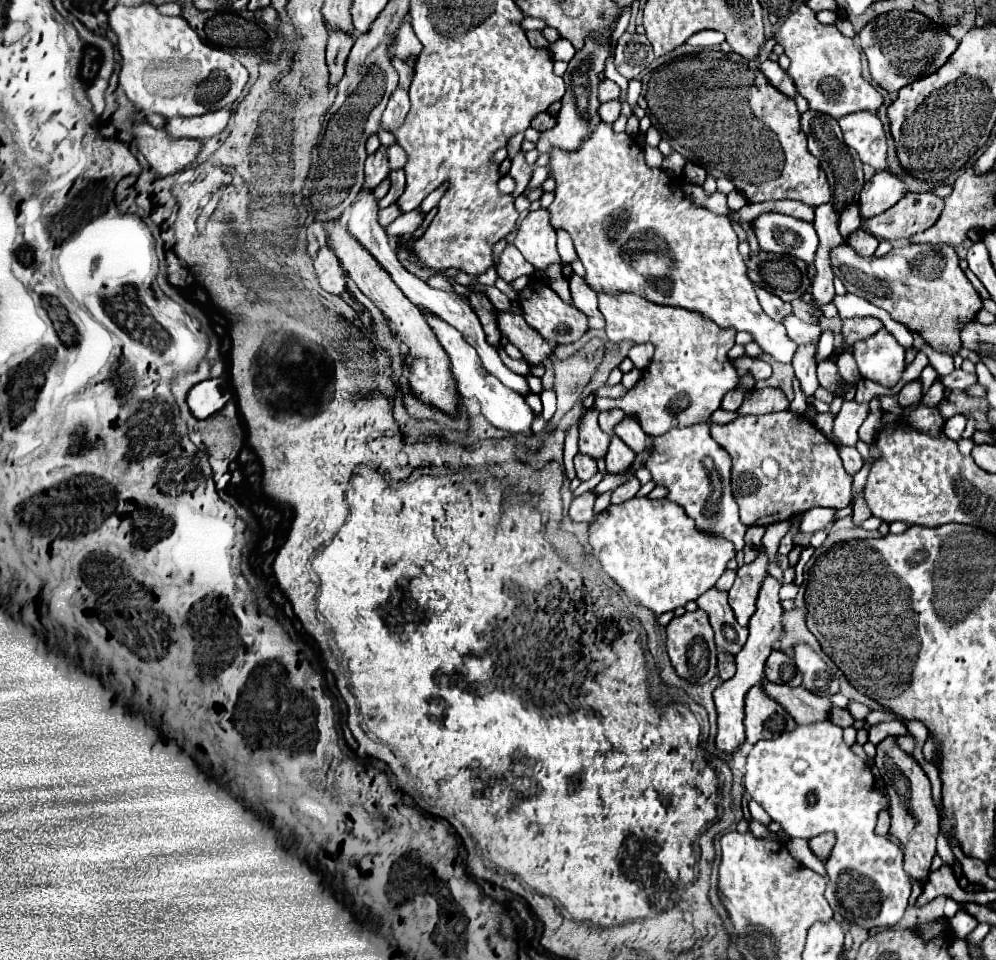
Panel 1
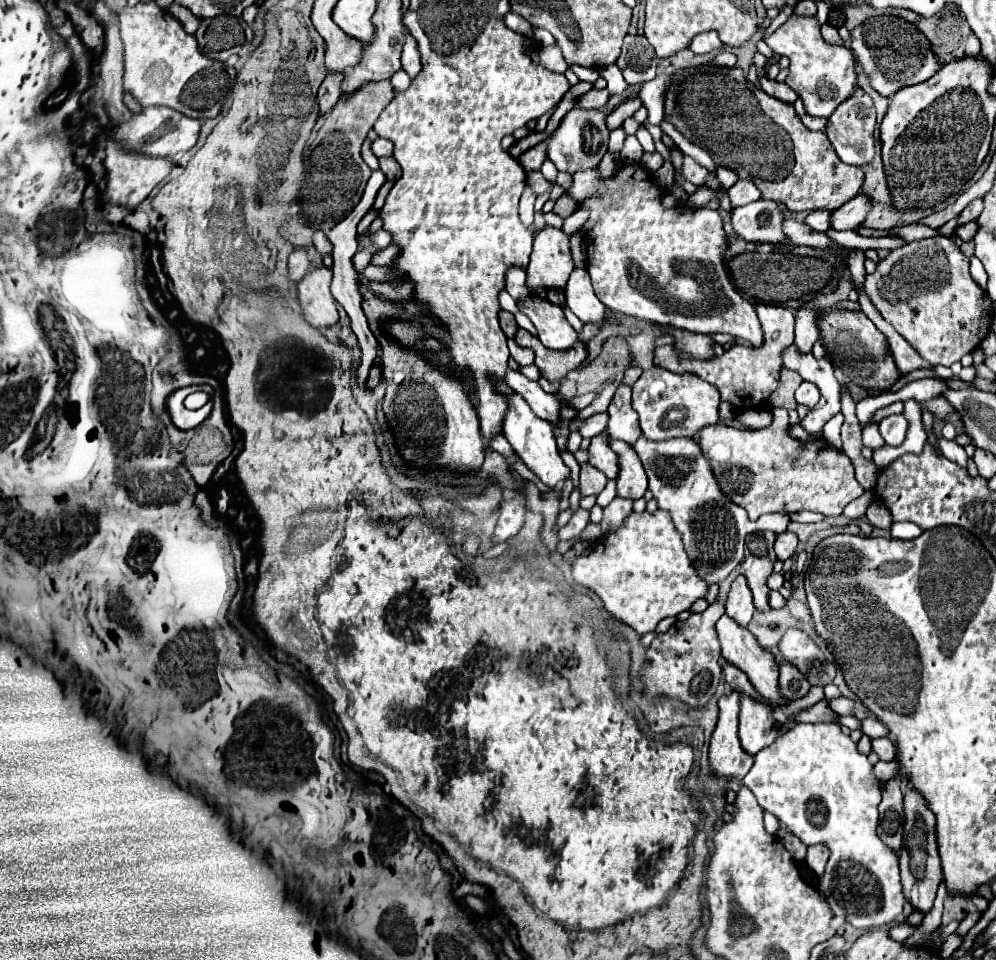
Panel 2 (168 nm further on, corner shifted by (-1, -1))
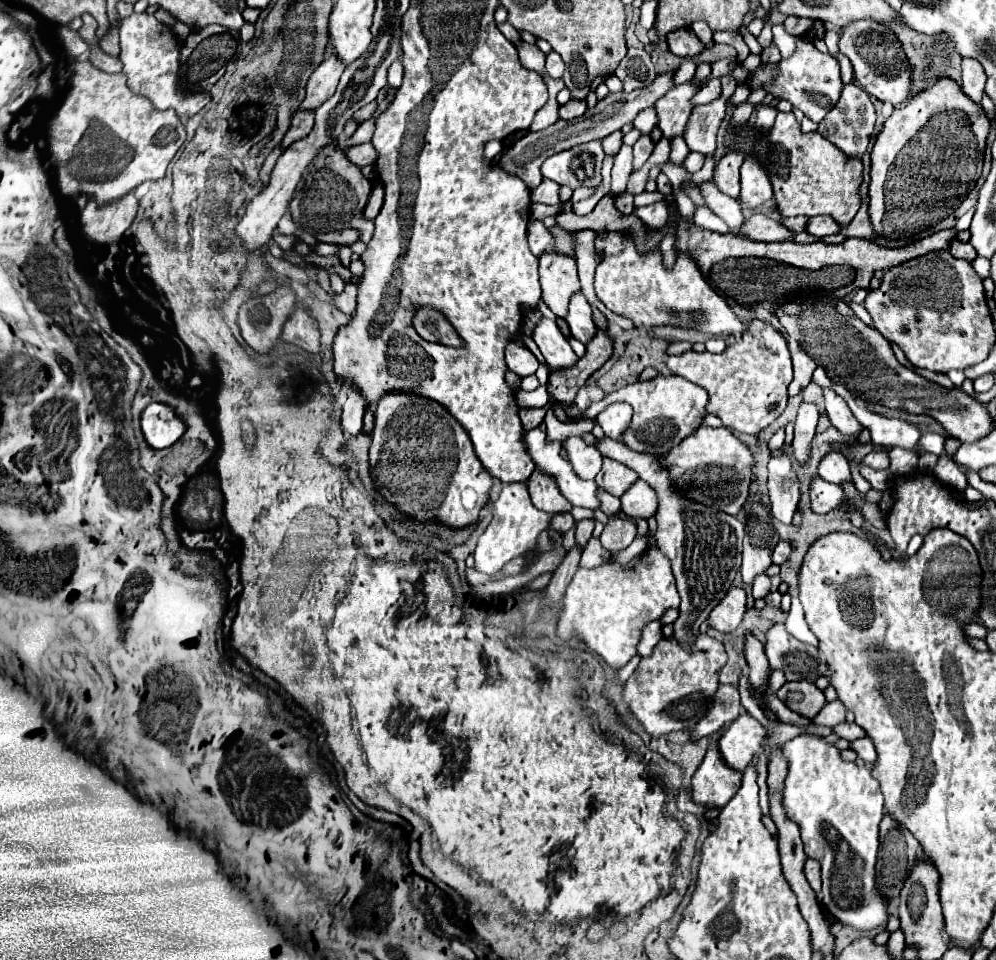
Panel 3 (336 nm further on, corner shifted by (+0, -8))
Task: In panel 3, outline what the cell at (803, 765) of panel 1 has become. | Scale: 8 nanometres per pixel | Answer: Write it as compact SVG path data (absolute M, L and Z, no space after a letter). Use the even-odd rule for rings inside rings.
M800 734L784 744L788 776L784 810L800 826L804 852L822 864L822 898L826 912L842 924L872 930L888 922L888 902L874 884L878 854L878 824L884 816L884 796L866 766L844 762L840 750L822 738Z

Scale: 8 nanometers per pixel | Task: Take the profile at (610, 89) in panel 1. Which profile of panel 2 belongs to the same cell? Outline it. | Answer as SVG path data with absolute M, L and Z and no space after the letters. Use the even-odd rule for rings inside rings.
M591 89L591 91L587 91L581 99L579 99L579 103L581 103L581 107L591 107L591 109L603 109L605 105L607 105L607 101L609 101L609 91L607 89Z

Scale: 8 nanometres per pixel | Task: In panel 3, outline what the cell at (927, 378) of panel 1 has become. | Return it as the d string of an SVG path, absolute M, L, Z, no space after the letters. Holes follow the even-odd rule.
M946 454L940 456L940 460L938 460L936 468L934 468L934 476L936 476L940 482L944 482L946 486L956 488L956 490L960 490L960 492L966 490L966 486L968 486L966 474L964 474L964 472L952 462L952 458L946 456Z

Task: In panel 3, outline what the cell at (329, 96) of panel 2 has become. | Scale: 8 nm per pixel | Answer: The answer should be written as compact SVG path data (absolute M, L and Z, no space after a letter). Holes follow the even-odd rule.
M298 112L298 116L294 116L294 118L292 118L290 128L286 130L284 140L282 140L284 144L282 144L280 148L286 148L286 146L290 146L294 140L298 140L298 138L306 136L306 134L310 132L312 124L314 124L314 114L312 114L312 112Z

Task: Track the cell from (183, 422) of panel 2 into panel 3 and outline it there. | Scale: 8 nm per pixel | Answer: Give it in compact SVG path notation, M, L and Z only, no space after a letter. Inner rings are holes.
M150 404L144 408L140 416L140 428L146 444L158 450L158 448L172 446L182 436L184 422L180 416L174 414L170 406Z

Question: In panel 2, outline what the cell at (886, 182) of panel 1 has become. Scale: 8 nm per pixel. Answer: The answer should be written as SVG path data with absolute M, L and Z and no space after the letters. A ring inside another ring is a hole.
M855 195L851 201L847 201L845 205L841 205L839 209L833 211L831 217L831 227L837 231L845 231L845 229L859 229L865 221L865 217L871 213L873 209L873 201L869 195Z

